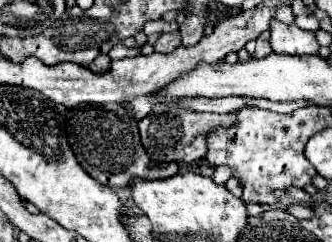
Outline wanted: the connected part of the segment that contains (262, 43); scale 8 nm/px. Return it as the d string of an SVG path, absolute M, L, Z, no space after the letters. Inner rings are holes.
M262 32L258 38L256 38L256 50L254 50L254 58L262 58L262 56L268 56L272 54L272 48L270 48L270 42L268 42L270 34L268 32Z

